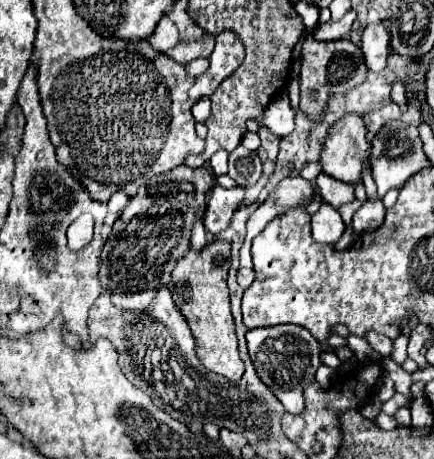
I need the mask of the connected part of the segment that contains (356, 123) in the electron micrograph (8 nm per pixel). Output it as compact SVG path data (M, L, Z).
M346 115L328 133L322 149L322 171L338 181L356 185L362 171L370 165L370 141L364 135L364 123L358 115Z

